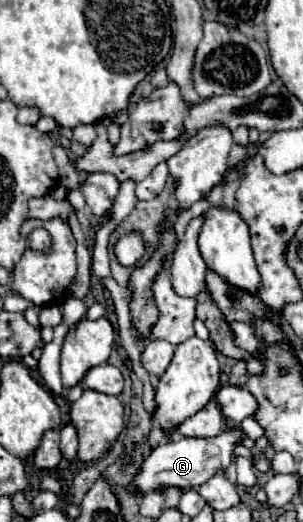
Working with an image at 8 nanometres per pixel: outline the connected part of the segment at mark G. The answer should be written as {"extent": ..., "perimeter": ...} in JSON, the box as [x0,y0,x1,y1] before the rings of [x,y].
{"extent":[129,429,243,497],"perimeter":[[[239,429],[233,431],[221,431],[217,437],[209,439],[195,439],[195,437],[181,437],[175,441],[169,441],[167,445],[155,447],[141,463],[139,473],[135,475],[133,483],[129,485],[129,493],[137,497],[147,497],[153,491],[163,489],[191,489],[203,485],[209,477],[213,477],[217,471],[223,471],[231,463],[233,445],[241,443],[243,433]]]}

